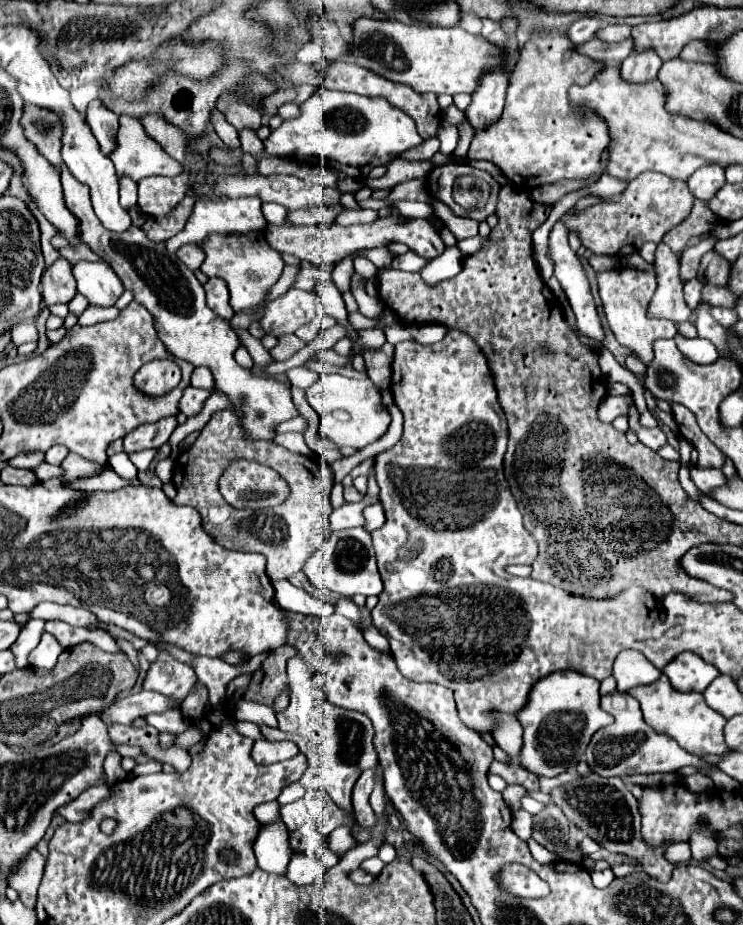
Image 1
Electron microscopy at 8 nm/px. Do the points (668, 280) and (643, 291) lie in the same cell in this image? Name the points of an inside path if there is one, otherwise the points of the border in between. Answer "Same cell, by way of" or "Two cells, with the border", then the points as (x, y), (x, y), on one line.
Two cells, with the border (654, 273), (658, 285), (648, 308), (646, 308), (646, 318), (649, 318), (651, 321), (668, 320), (677, 325)

